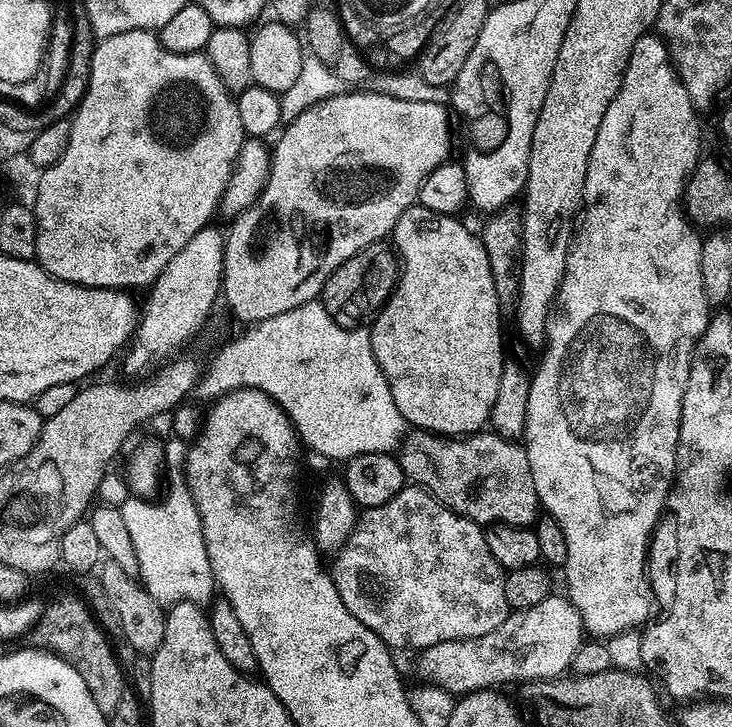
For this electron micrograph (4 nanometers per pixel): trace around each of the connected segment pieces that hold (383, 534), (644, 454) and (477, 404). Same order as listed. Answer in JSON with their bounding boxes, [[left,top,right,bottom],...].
[[330,486,510,650],[522,34,710,638],[370,206,506,438]]

